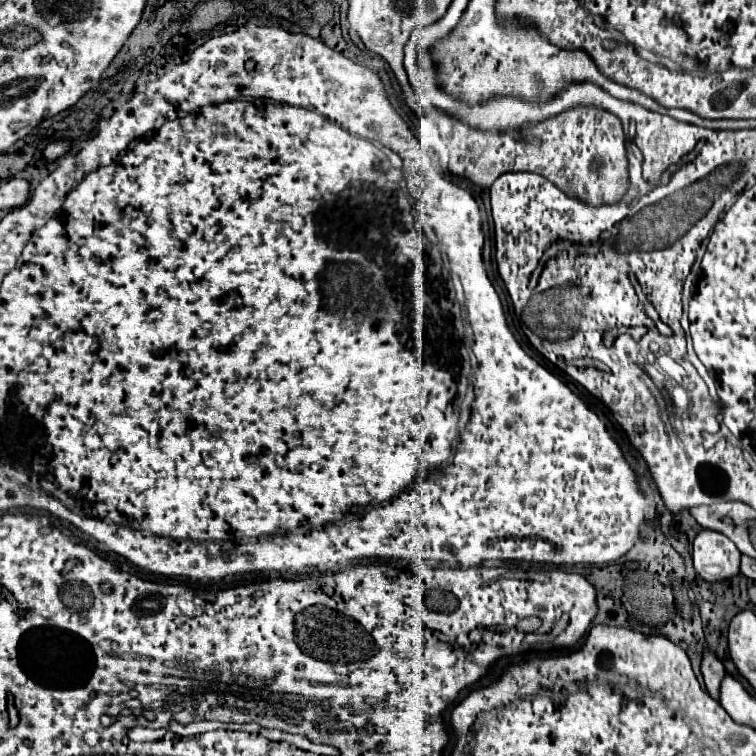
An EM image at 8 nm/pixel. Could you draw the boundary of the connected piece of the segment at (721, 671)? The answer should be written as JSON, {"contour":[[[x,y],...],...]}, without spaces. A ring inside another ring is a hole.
{"contour":[[[709,647],[703,649],[701,673],[703,673],[705,687],[707,687],[709,695],[713,695],[717,699],[717,691],[719,691],[719,683],[721,683],[721,679],[725,675],[725,667],[723,667],[723,663],[717,659],[717,655]]]}

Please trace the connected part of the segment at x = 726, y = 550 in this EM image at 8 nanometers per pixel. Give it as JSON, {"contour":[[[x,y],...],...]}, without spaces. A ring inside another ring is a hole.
{"contour":[[[701,529],[693,541],[695,571],[705,581],[721,581],[739,573],[741,553],[721,533]]]}

